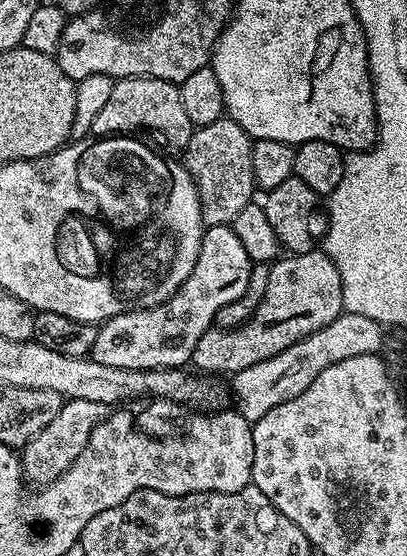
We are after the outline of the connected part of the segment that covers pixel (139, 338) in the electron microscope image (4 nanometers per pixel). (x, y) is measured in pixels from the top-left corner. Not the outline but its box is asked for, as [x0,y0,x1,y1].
[91,226,253,369]

